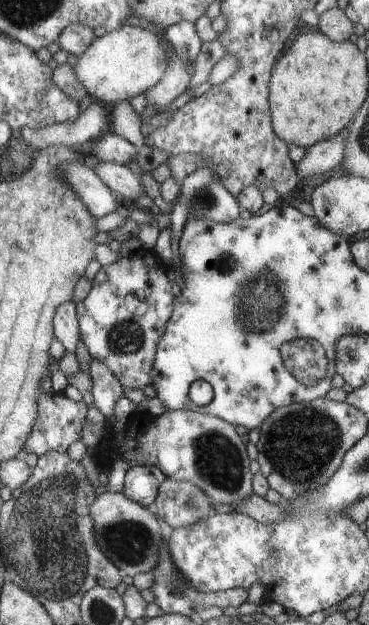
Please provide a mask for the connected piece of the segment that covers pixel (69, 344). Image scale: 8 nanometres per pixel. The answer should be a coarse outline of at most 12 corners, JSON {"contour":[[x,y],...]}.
{"contour":[[67,300],[54,317],[54,337],[68,352],[79,346],[77,304]]}

